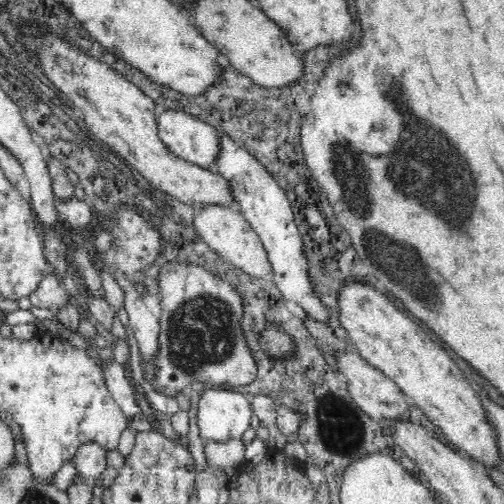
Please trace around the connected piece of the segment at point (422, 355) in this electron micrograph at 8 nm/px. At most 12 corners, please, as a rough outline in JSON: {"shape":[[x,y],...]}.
{"shape":[[374,285],[339,322],[446,440],[498,466],[499,436],[442,346]]}

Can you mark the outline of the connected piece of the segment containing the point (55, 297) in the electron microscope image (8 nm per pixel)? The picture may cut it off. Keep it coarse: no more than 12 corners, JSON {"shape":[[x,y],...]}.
{"shape":[[55,271],[31,294],[34,307],[57,314],[69,296]]}

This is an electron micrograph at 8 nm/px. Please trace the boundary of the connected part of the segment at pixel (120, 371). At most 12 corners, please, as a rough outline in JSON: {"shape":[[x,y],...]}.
{"shape":[[104,360],[103,372],[111,397],[125,418],[143,416],[125,370]]}

